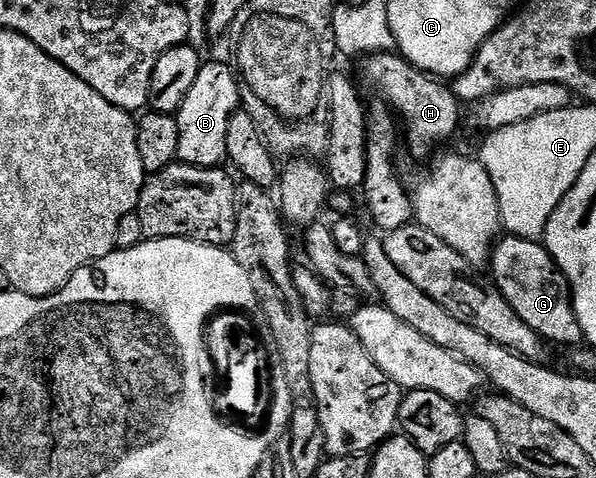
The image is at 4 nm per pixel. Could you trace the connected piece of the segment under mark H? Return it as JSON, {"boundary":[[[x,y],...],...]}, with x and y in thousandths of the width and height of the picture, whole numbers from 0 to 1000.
{"boundary":[[[663,109],[624,111],[612,121],[614,161],[641,192],[641,203],[674,243],[681,295],[695,312],[721,312],[748,295],[775,253],[775,228],[760,184],[747,167],[710,153]]]}

